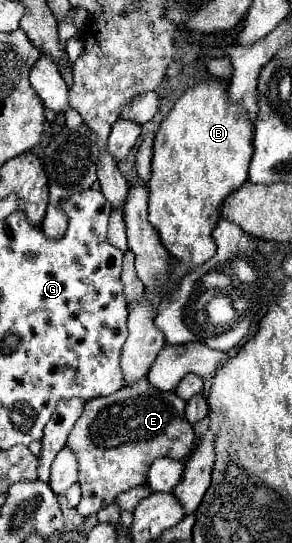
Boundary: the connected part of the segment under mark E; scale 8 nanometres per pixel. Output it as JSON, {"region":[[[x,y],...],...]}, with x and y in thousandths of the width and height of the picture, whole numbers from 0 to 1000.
{"region":[[[483,696],[442,711],[408,715],[373,729],[332,729],[291,740],[284,762],[250,785],[229,821],[264,832],[271,847],[271,895],[277,895],[277,924],[264,928],[264,943],[277,950],[332,947],[346,936],[380,928],[401,910],[435,906],[455,895],[497,891],[497,869],[510,855],[538,843],[599,843],[634,847],[668,825],[668,796],[634,770],[640,740],[620,737],[599,722],[558,722],[510,707],[503,696]]]}

